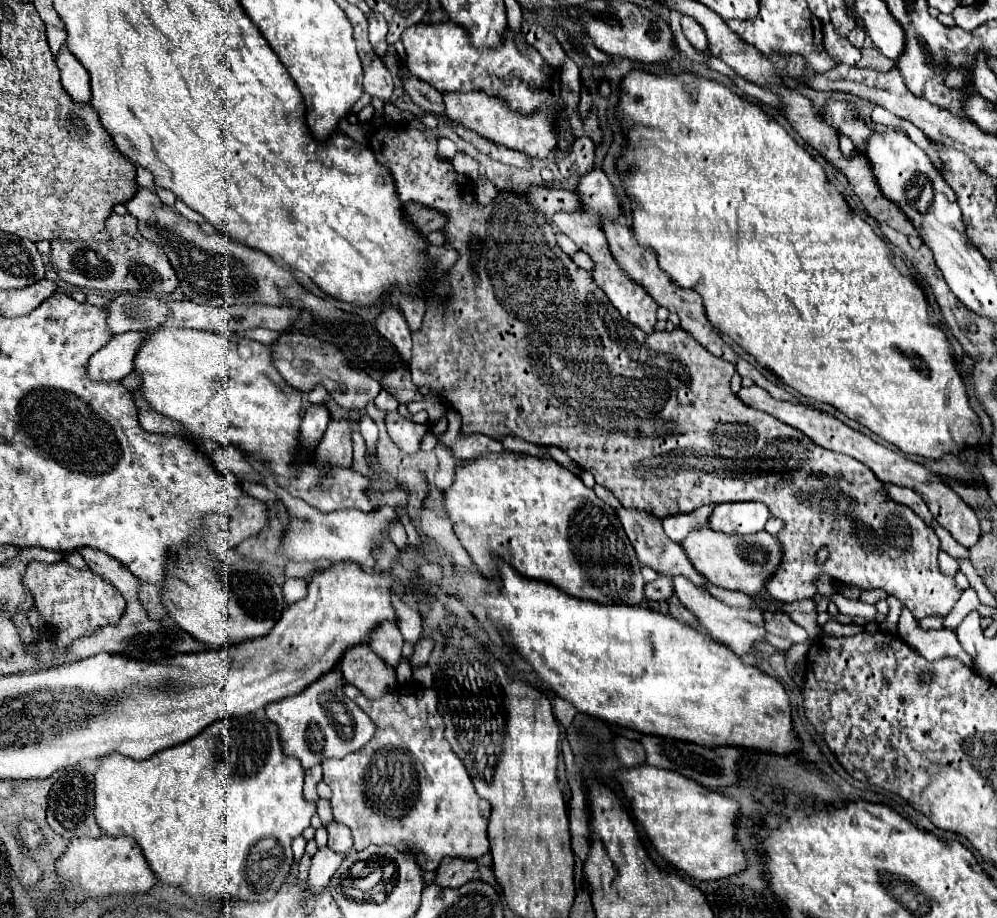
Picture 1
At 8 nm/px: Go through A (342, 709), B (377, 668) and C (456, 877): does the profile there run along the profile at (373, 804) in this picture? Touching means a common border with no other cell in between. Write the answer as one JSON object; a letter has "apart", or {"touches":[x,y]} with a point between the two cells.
{"A":{"touches":[367,741]},"B":{"touches":[369,697]},"C":{"touches":[456,856]}}

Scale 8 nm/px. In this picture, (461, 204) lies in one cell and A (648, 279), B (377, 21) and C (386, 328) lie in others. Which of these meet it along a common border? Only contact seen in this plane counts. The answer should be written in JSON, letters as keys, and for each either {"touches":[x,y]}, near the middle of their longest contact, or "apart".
{"A":{"touches":[705,347]},"B":"apart","C":{"touches":[411,349]}}

